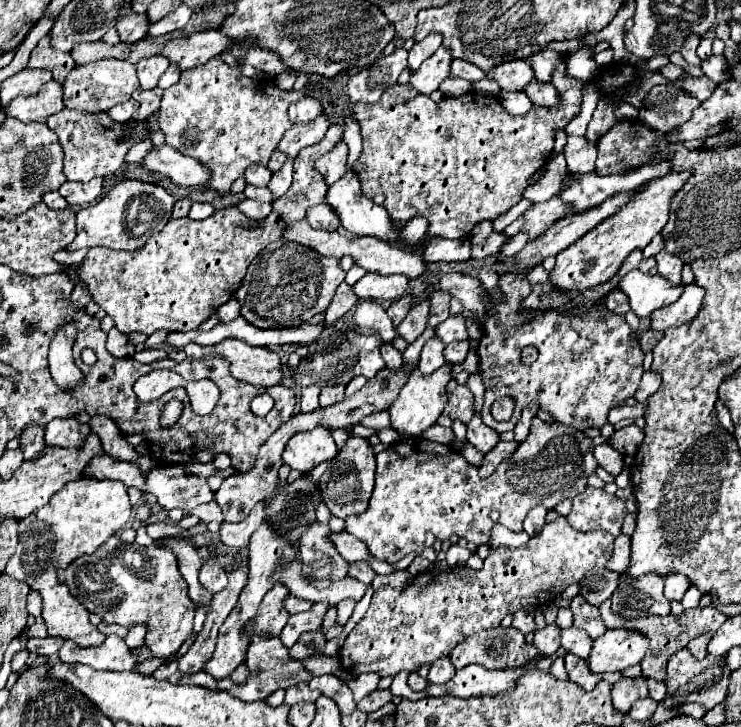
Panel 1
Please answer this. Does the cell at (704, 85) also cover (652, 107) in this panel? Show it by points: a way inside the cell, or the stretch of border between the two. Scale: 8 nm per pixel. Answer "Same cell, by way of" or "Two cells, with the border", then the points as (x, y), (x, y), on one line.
Two cells, with the border (673, 83), (674, 85), (677, 85), (679, 88), (685, 90), (685, 92), (691, 94), (691, 96), (697, 98), (697, 100), (701, 101), (702, 103)

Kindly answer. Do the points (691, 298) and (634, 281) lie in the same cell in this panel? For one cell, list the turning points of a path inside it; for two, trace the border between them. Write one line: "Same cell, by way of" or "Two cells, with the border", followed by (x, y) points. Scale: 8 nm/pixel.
Two cells, with the border (650, 317), (660, 307), (672, 304), (675, 300), (678, 300), (678, 297), (682, 294), (682, 289), (684, 289), (684, 284)

